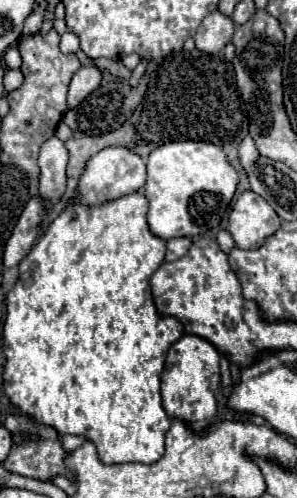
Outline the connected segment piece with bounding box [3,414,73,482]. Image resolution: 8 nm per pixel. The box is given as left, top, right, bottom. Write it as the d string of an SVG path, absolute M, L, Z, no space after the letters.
M19 414L7 416L5 428L7 428L11 434L15 434L15 432L21 430L21 432L29 432L29 434L37 434L37 436L39 436L37 440L27 440L27 442L21 444L21 446L13 446L11 452L9 452L9 456L7 456L7 460L3 462L5 470L9 470L9 472L13 472L13 474L37 478L37 480L49 480L49 478L53 478L53 476L57 476L57 474L65 474L65 476L73 482L71 472L69 472L69 470L65 468L65 464L63 464L63 460L65 460L65 450L61 448L59 434L57 434L53 428L41 426L41 424L33 422L31 418L19 416Z

